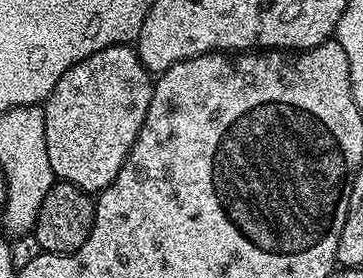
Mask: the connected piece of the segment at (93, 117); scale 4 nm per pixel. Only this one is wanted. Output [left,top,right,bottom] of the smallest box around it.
[42,42,154,194]

